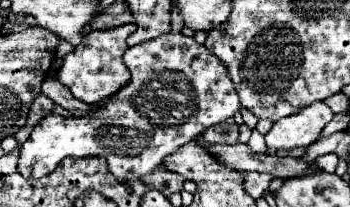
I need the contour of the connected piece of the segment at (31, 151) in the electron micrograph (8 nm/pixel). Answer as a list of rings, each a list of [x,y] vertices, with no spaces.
[[[181,33],[161,35],[161,39],[141,43],[141,47],[131,47],[125,53],[125,63],[131,71],[131,83],[125,85],[109,103],[97,107],[97,115],[89,115],[89,119],[65,119],[51,113],[39,121],[31,137],[21,147],[17,159],[17,173],[21,173],[27,179],[41,179],[55,171],[55,167],[65,157],[99,155],[107,159],[109,171],[115,179],[139,179],[141,175],[147,175],[149,171],[159,167],[167,155],[177,151],[177,147],[193,141],[207,127],[233,117],[241,109],[237,93],[233,91],[233,83],[225,71],[225,65],[205,45],[199,45],[193,37],[185,37]]]

